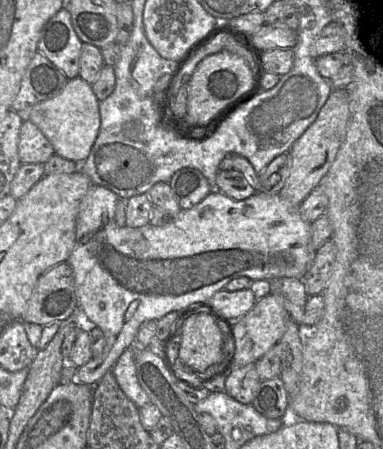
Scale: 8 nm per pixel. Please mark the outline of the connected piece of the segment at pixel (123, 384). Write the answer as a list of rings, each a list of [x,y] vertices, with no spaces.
[[[137,345],[126,348],[111,368],[116,382],[123,393],[138,407],[151,403],[148,395],[141,387],[136,371]]]

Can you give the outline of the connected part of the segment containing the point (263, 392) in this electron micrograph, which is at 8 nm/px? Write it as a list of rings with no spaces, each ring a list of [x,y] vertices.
[[[280,377],[262,380],[252,401],[253,407],[269,419],[282,419],[286,415],[288,394]]]

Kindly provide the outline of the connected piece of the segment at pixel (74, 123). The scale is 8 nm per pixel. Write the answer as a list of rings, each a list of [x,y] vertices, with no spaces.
[[[77,76],[67,80],[58,95],[33,105],[21,117],[22,121],[31,120],[41,130],[51,143],[54,154],[75,163],[82,163],[87,158],[99,130],[98,103],[91,85]]]

